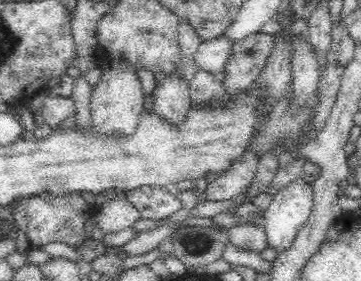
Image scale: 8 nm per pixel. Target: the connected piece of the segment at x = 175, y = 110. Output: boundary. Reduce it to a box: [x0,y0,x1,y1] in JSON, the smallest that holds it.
[151,71,191,127]

